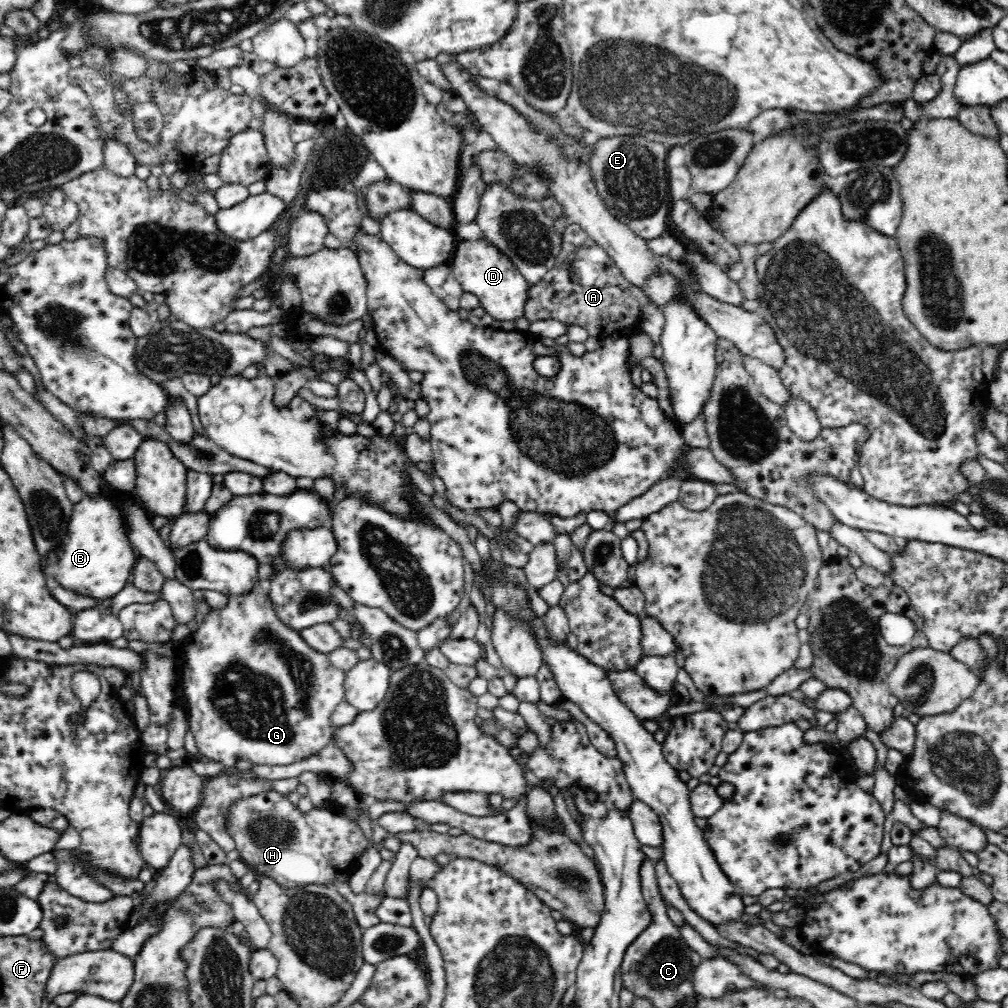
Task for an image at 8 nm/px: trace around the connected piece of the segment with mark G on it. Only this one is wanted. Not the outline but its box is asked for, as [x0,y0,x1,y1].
[175,578,345,767]

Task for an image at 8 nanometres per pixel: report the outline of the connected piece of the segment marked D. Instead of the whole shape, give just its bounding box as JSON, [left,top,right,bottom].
[448,240,528,320]

